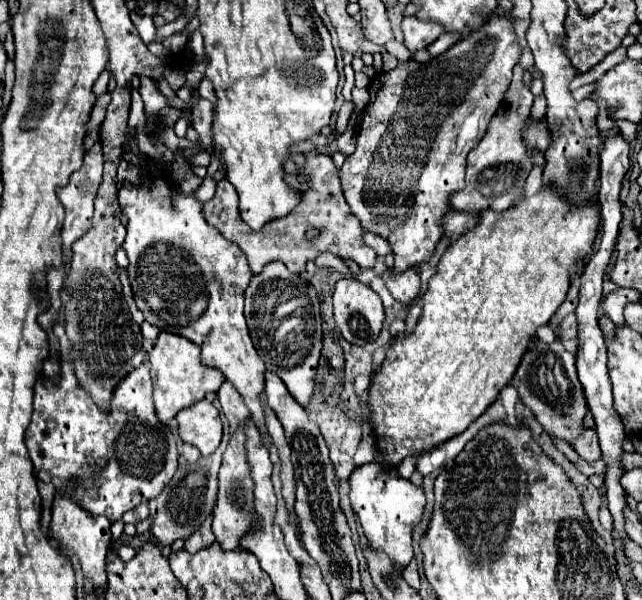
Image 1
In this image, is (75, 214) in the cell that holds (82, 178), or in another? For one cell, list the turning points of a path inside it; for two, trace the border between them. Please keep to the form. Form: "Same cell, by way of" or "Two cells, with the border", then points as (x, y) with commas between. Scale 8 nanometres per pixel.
Same cell, by way of (79, 196)

